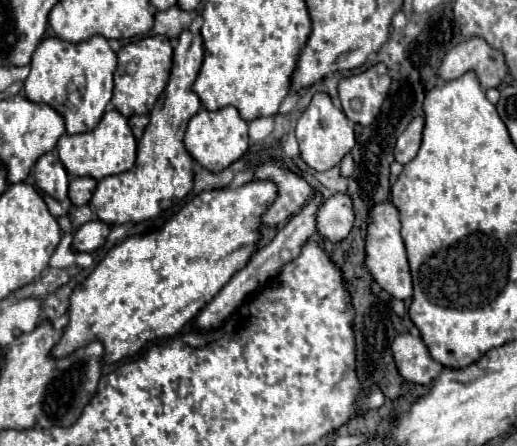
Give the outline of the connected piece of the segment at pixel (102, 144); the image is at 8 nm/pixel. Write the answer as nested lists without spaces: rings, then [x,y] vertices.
[[[114,109],[104,113],[102,121],[96,125],[94,131],[80,133],[80,135],[62,135],[56,149],[58,149],[58,157],[60,157],[62,165],[66,167],[68,175],[92,177],[96,181],[102,177],[108,177],[108,175],[124,173],[124,171],[132,169],[134,161],[136,161],[136,139],[132,135],[128,119]]]

